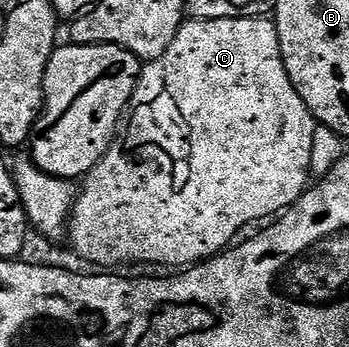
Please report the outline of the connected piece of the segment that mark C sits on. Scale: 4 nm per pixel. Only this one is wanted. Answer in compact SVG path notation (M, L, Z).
M270 16L212 21L184 20L183 26L177 31L177 39L169 43L169 51L165 51L165 55L161 55L156 61L148 61L142 66L135 90L127 104L127 111L123 114L122 124L115 134L109 151L105 151L97 167L93 167L90 173L82 178L81 188L75 198L75 205L71 208L65 230L66 240L71 240L72 251L81 260L92 261L95 265L190 267L199 264L200 261L208 261L209 258L224 252L246 225L251 225L254 221L266 222L268 219L278 218L283 210L297 201L302 193L307 192L309 188L307 177L312 176L309 158L313 151L313 131L316 124L315 116L311 114L309 107L305 107L301 95L297 95L285 71L281 43L274 20Z

